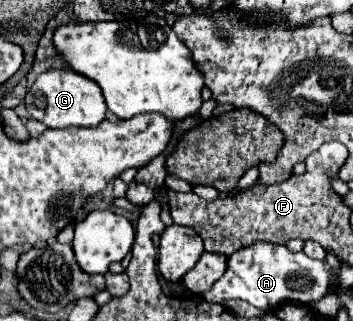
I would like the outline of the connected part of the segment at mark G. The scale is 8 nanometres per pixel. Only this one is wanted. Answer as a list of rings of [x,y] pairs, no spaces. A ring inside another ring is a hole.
[[[53,68],[39,74],[23,102],[29,114],[47,128],[69,128],[69,126],[93,128],[101,124],[101,120],[105,120],[105,112],[107,112],[105,100],[101,96],[101,88],[97,88],[93,80],[87,80],[85,76],[69,68]]]

